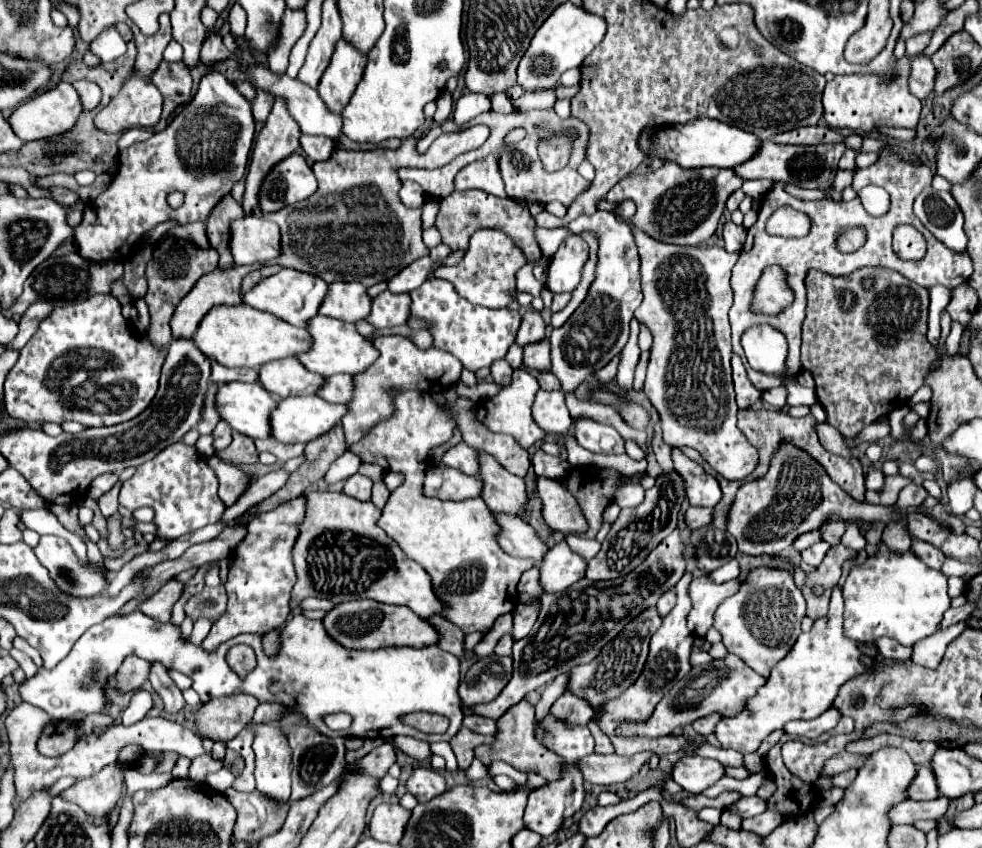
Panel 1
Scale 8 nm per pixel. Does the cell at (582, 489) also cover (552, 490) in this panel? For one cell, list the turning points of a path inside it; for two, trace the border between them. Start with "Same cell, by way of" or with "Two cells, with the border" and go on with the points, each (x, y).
Two cells, with the border (562, 481), (564, 486), (567, 487), (579, 502), (581, 509), (584, 511), (585, 519), (589, 524), (588, 531), (579, 536)

